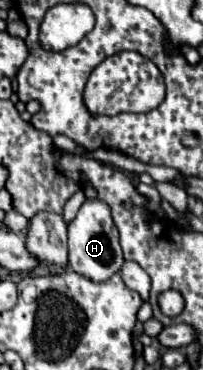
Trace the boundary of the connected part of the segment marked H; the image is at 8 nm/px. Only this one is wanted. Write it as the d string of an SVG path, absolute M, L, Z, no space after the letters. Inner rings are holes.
M87 199L77 217L69 223L69 265L75 273L87 277L93 283L103 283L109 277L113 277L121 267L125 259L119 247L119 235L111 219L111 211L107 203L97 199Z

